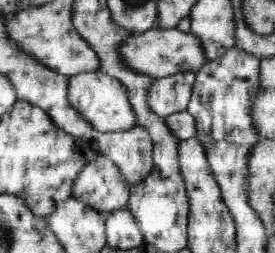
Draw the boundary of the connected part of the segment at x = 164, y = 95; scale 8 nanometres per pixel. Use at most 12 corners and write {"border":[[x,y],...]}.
{"border":[[192,71],[156,79],[150,111],[164,118],[187,111]]}

